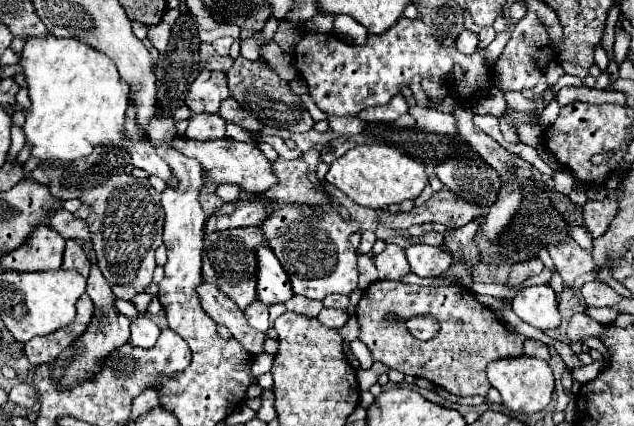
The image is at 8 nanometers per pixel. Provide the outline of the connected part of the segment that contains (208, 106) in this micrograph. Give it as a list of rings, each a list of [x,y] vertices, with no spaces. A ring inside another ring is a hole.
[[[200,71],[200,75],[190,85],[186,105],[192,113],[218,113],[220,101],[226,99],[228,85],[222,71]]]

